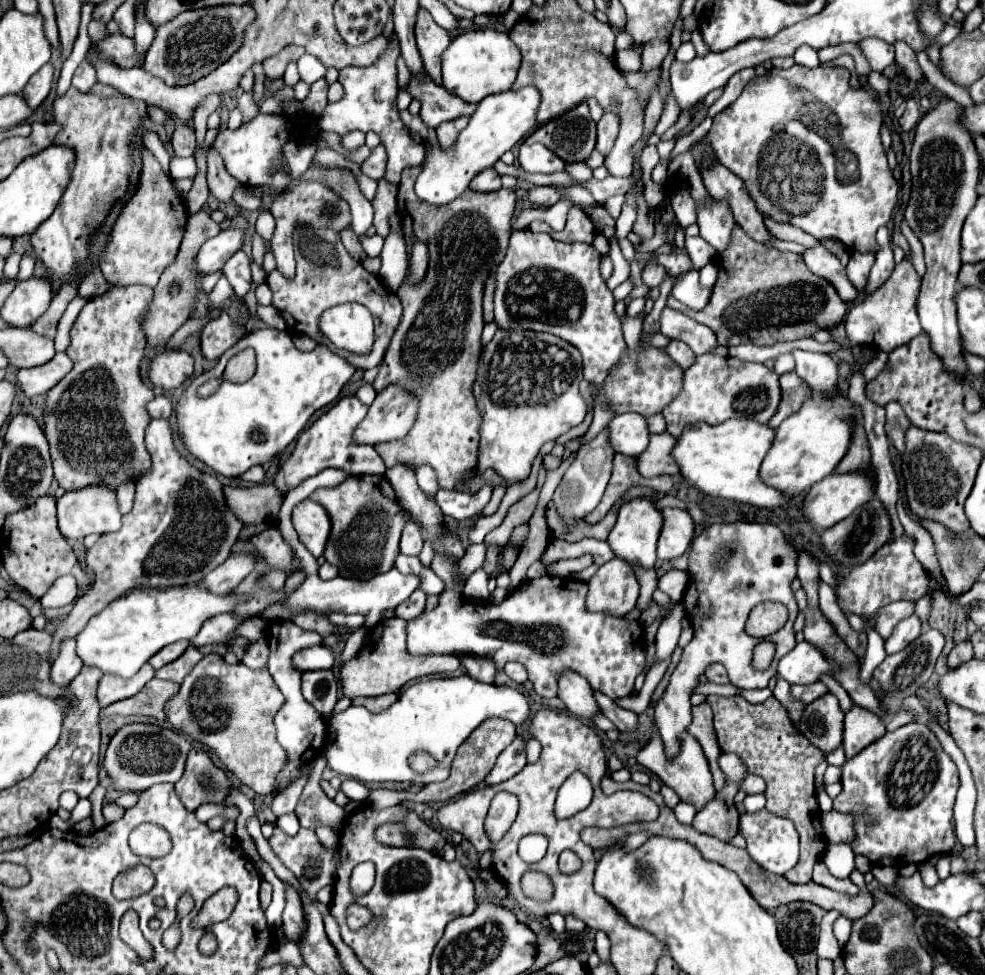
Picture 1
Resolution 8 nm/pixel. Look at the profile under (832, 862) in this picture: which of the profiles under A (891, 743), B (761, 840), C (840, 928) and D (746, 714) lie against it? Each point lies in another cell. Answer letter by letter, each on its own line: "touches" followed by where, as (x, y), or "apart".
A: touches (851, 848)
B: apart
C: apart
D: touches (824, 851)

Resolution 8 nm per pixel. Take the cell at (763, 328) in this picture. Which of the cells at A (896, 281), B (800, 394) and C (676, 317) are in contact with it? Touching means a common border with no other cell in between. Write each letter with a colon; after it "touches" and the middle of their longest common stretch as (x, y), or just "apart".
A: touches (845, 314)
B: apart
C: touches (695, 321)

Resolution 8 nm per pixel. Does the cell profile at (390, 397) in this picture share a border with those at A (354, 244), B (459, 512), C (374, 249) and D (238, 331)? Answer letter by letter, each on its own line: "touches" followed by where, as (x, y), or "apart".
A: apart
B: apart
C: apart
D: apart

